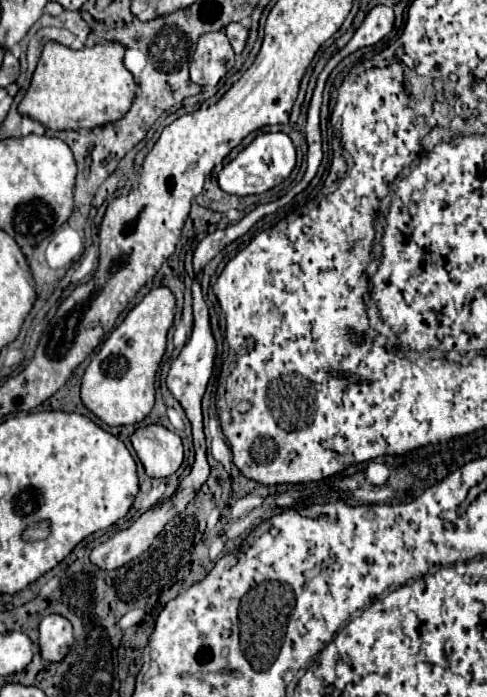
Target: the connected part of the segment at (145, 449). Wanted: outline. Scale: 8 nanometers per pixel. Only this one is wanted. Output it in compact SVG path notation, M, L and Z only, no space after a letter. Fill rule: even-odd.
M162 425L138 427L130 441L148 477L170 477L182 465L182 439Z

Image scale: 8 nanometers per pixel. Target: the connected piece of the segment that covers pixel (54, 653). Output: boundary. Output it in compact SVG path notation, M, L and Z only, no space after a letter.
M48 615L40 621L40 653L46 661L62 661L74 643L72 625L62 615Z

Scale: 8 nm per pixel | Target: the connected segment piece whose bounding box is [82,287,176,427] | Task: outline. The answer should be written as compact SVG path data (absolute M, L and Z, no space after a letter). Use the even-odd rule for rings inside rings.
M166 287L152 289L128 315L126 319L108 335L98 355L90 361L84 377L82 377L82 401L84 405L106 425L134 425L148 417L154 407L154 379L162 355L166 351L166 333L174 321L174 295Z

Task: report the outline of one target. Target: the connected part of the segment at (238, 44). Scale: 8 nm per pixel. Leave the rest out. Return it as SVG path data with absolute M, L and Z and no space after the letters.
M230 23L226 29L226 35L230 37L230 43L232 43L232 47L234 47L234 51L236 51L236 55L240 55L242 53L242 49L244 49L244 45L246 45L246 39L248 39L248 27L244 27L242 23Z

